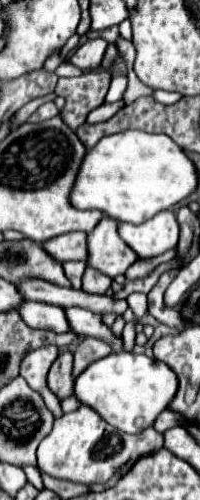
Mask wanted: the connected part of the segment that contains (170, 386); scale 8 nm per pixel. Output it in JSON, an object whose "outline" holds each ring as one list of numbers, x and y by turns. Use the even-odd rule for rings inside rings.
{"outline":[[110,353,108,357,90,363,74,379,76,399,82,405,92,407,106,423,124,433,140,433,150,427,176,395,176,387,178,377,168,365,136,353]]}

